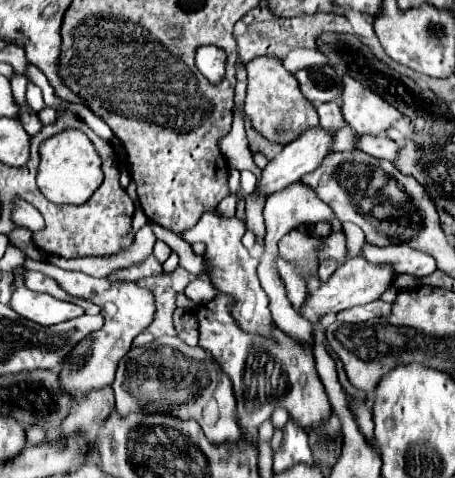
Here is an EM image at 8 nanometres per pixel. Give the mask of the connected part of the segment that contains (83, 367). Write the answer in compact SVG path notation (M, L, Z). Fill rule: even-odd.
M32 258L24 260L24 268L40 270L52 276L60 284L60 288L64 288L66 292L98 304L102 308L102 316L106 318L104 326L92 332L88 338L84 338L62 364L60 376L62 376L66 392L70 392L72 396L86 396L90 390L112 384L118 362L128 354L132 340L140 332L144 332L154 320L154 312L156 312L154 294L148 288L140 286L138 282L112 282L110 278L88 278L82 272L66 272L66 270L60 270L58 266L44 264Z

